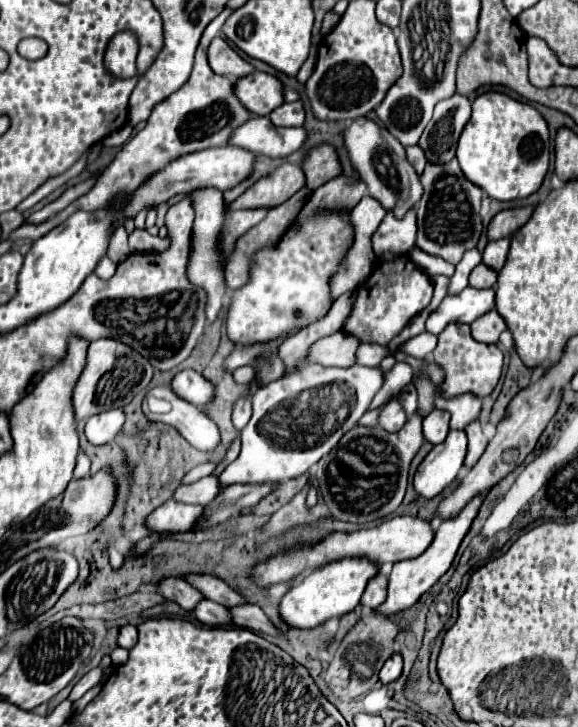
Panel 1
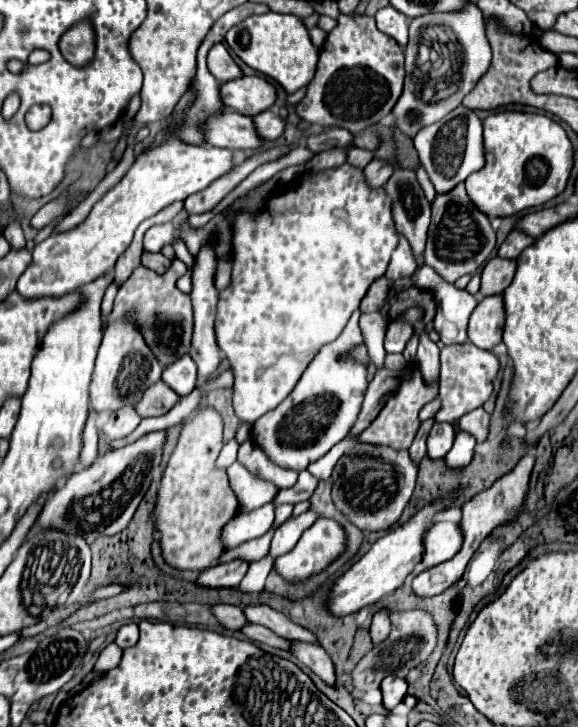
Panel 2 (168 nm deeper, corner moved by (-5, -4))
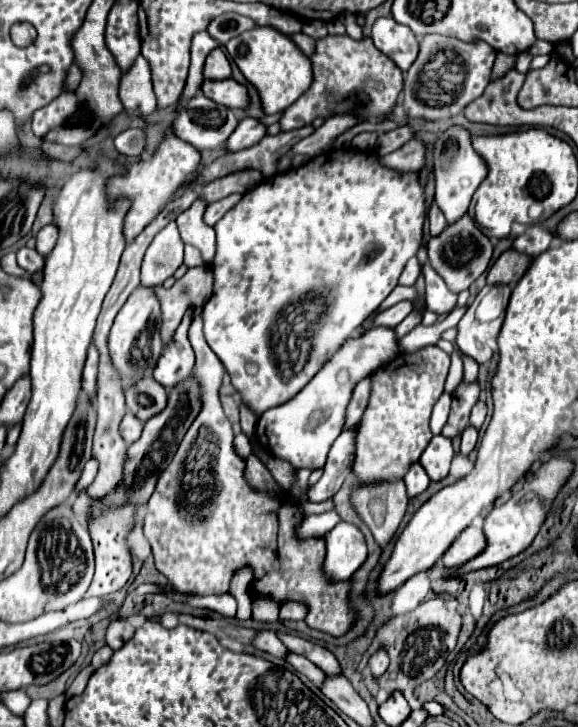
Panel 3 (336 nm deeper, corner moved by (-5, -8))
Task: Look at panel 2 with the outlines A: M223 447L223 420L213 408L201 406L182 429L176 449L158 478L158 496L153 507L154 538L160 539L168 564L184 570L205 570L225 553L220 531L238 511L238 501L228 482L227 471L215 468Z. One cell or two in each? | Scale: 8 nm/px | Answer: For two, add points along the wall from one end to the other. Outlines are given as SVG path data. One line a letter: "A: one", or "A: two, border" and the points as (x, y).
A: one

